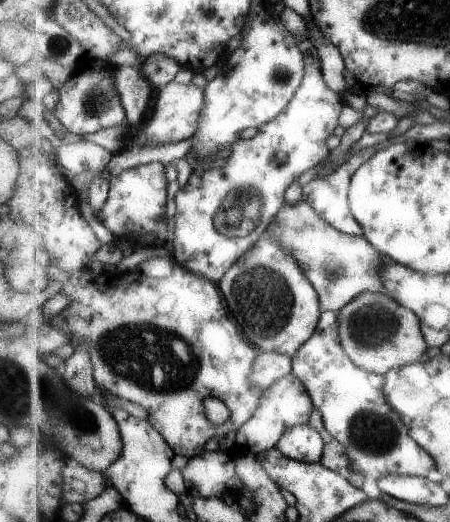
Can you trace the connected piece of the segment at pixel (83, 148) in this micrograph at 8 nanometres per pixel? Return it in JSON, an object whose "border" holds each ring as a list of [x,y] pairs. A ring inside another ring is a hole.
{"border":[[[56,133],[56,156],[58,162],[75,174],[82,172],[99,172],[102,174],[115,154],[95,142],[83,138],[70,138]]]}

